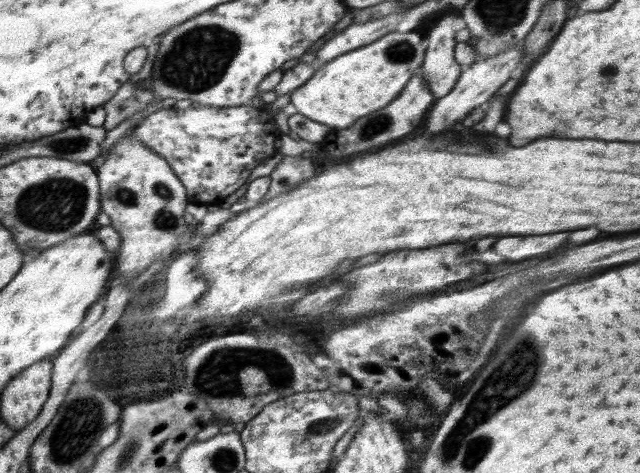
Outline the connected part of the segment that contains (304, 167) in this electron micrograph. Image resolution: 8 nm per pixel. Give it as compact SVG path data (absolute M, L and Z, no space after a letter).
M283 156L281 162L268 175L270 186L268 192L261 201L267 201L271 197L277 197L281 193L287 193L295 189L301 181L307 181L315 175L315 167L310 158L301 156Z

